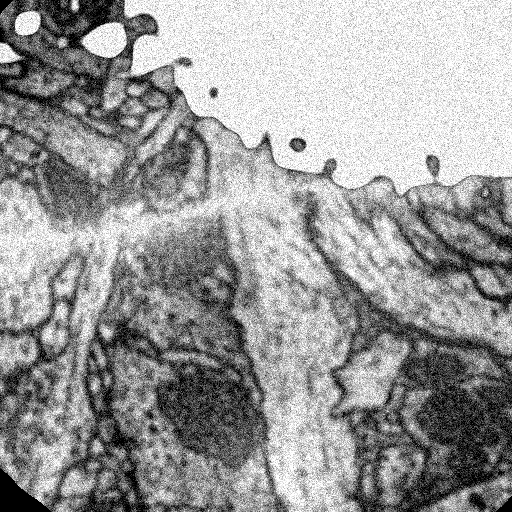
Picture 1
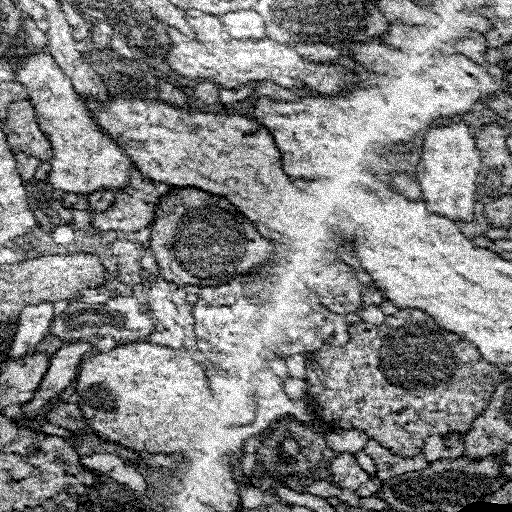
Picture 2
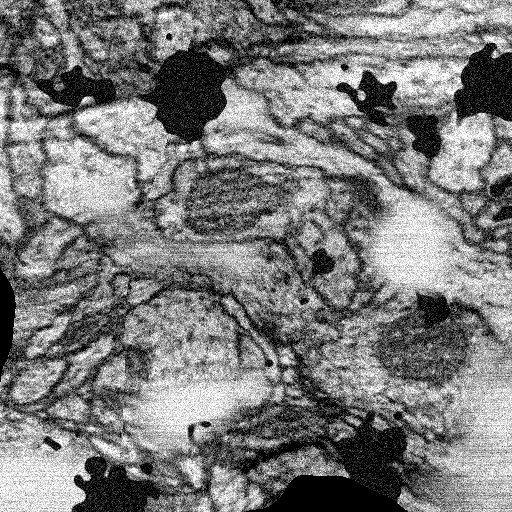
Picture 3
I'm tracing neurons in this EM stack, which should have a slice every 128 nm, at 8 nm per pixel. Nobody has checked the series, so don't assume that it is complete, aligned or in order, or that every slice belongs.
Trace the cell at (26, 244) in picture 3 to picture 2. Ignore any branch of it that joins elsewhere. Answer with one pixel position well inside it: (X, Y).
(73, 201)

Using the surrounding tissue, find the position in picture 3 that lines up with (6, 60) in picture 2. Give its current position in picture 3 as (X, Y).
(22, 88)

